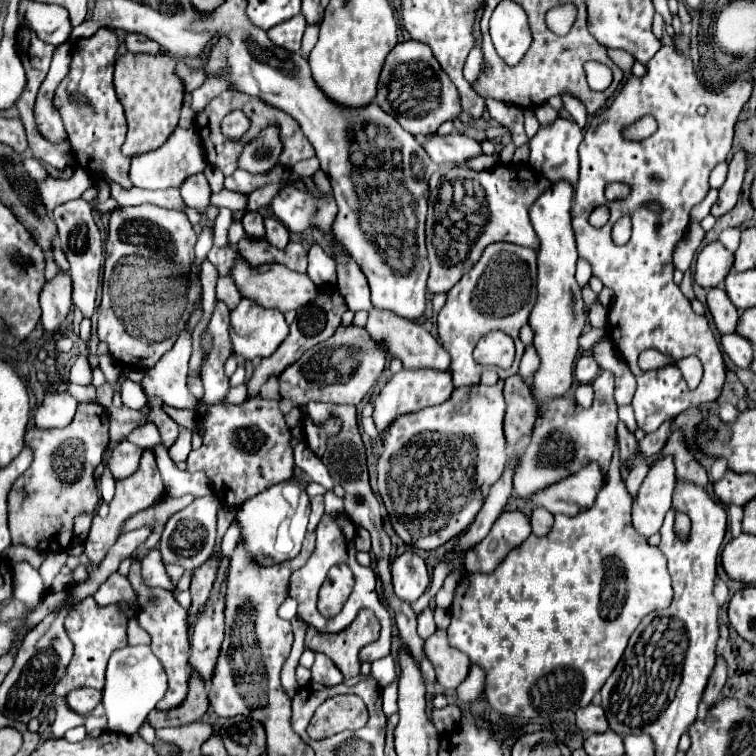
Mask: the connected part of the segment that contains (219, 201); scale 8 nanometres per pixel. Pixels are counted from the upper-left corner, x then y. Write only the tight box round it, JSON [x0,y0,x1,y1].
[210,191,248,211]

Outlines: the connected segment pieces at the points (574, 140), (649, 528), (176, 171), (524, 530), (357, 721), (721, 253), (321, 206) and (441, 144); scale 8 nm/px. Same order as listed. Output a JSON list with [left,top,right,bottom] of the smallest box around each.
[[530,117,582,185],[632,457,674,537],[128,127,208,189],[464,511,530,573],[308,695,367,739],[694,241,734,289],[270,189,338,235],[424,133,482,163]]

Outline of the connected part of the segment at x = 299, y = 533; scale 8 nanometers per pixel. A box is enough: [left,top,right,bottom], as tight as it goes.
[236,483,310,567]

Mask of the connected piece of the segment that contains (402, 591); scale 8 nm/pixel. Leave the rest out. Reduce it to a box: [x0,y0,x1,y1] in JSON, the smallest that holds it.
[390,551,430,603]

